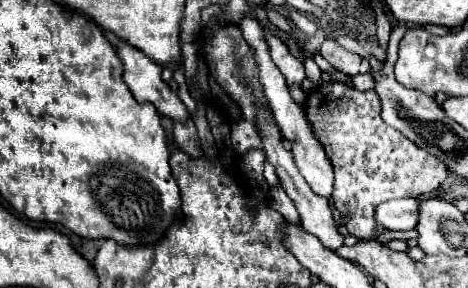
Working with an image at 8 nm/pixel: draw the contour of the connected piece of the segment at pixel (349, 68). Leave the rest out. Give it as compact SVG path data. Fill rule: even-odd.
M326 38L326 42L320 48L320 54L342 74L346 76L356 76L360 72L360 62L362 58L358 54L352 54L348 50L344 50L336 40Z

